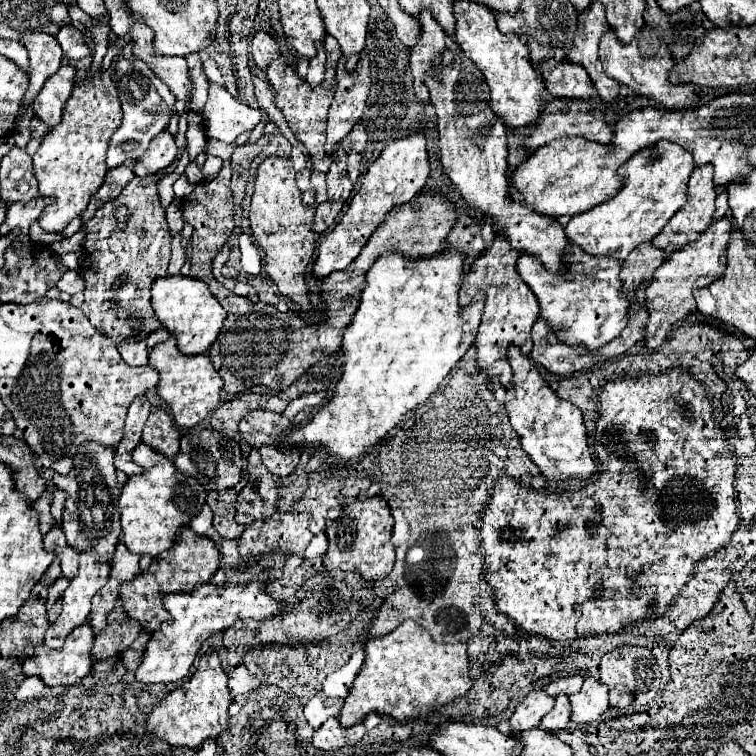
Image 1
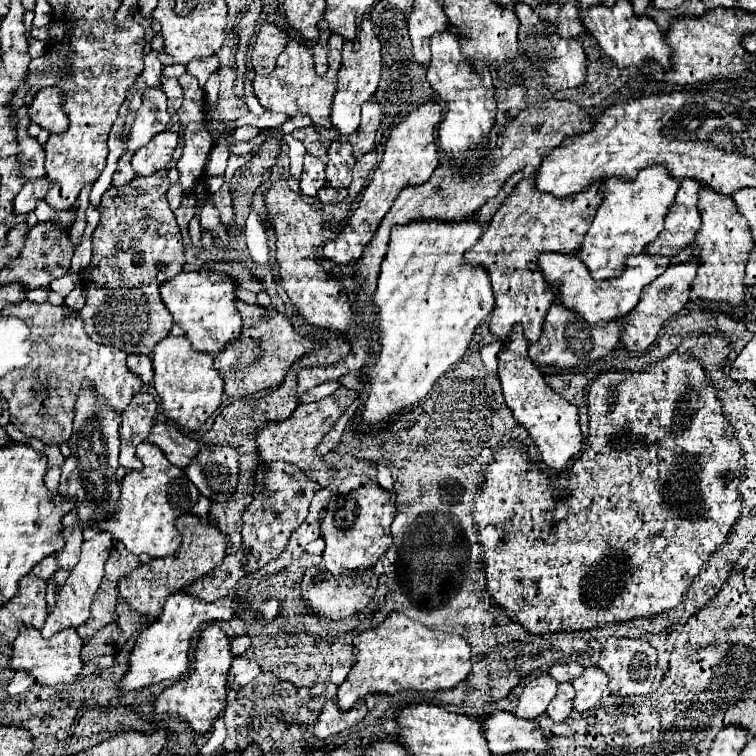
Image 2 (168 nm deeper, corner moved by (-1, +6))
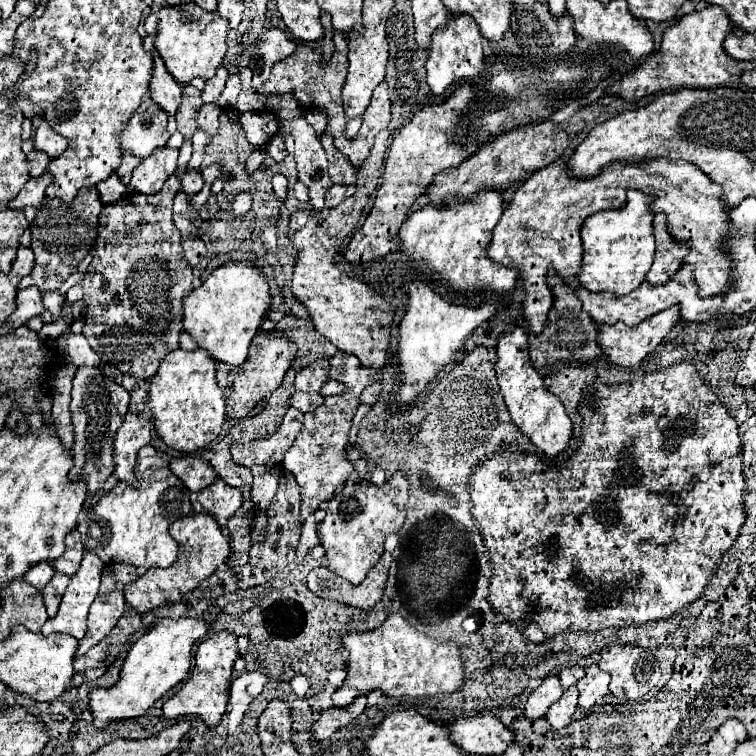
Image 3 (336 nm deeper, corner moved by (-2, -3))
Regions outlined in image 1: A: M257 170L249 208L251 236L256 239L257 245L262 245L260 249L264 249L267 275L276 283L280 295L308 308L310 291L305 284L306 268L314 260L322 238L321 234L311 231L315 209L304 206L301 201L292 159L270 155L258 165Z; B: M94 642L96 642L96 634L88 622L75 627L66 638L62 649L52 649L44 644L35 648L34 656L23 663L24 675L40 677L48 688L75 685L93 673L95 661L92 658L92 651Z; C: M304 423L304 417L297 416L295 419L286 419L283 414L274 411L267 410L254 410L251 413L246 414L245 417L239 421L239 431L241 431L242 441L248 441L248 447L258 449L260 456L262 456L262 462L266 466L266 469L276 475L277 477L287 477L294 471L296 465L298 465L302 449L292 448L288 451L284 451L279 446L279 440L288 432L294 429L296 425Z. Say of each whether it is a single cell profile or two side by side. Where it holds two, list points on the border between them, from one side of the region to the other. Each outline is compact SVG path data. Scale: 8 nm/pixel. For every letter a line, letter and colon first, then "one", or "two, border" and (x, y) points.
A: one
B: one
C: one

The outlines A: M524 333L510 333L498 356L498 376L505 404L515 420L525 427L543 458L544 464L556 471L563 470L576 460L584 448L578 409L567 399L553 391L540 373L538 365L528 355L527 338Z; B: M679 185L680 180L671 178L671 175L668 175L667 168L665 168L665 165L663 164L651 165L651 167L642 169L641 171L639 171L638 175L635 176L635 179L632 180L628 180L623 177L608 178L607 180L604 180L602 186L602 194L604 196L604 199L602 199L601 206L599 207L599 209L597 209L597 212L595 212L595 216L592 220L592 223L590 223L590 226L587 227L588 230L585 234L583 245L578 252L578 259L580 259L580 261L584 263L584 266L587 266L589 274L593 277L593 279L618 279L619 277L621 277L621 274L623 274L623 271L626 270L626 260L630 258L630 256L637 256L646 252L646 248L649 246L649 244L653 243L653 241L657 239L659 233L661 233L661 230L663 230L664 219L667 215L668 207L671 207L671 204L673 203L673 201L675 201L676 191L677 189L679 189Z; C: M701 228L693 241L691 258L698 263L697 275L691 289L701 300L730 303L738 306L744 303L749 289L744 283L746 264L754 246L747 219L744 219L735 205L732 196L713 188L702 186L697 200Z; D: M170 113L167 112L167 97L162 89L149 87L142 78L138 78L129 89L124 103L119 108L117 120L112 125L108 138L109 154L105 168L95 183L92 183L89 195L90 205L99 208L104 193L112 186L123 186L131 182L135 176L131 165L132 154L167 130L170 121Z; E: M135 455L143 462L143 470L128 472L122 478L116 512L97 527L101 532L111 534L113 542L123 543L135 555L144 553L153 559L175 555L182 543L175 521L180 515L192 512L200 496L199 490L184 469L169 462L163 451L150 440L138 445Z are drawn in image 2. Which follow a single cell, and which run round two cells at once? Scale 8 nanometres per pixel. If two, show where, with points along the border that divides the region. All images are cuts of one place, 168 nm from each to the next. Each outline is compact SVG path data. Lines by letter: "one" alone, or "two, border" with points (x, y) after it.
A: one
B: one
C: one
D: two, border (131, 154), (127, 150), (118, 159), (116, 167), (111, 174), (112, 185)
E: one

